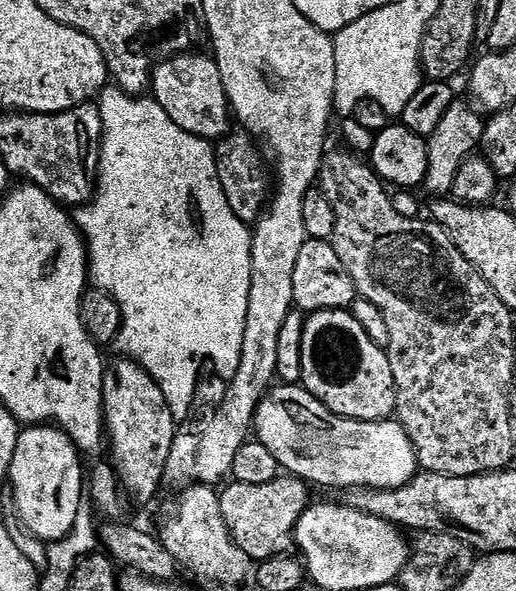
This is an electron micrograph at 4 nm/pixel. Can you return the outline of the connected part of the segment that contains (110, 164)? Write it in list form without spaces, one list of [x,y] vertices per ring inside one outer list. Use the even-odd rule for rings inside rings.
[[[106,86],[99,93],[99,107],[103,134],[101,135],[101,167],[95,173],[95,191],[88,204],[76,209],[75,223],[85,241],[89,254],[89,280],[92,287],[107,290],[119,302],[123,310],[123,326],[117,336],[116,351],[122,357],[136,362],[159,382],[159,390],[167,398],[167,406],[171,406],[171,414],[179,422],[185,422],[189,416],[189,407],[193,404],[193,395],[197,392],[197,379],[201,376],[201,367],[210,360],[213,368],[225,382],[233,379],[239,370],[239,362],[243,354],[243,330],[247,330],[247,302],[251,298],[251,235],[250,225],[235,218],[235,210],[231,210],[231,202],[227,202],[227,194],[219,182],[217,173],[217,157],[215,148],[208,140],[200,140],[198,136],[187,134],[187,130],[179,130],[171,118],[167,118],[167,110],[159,106],[152,98],[129,96],[116,86]]]

